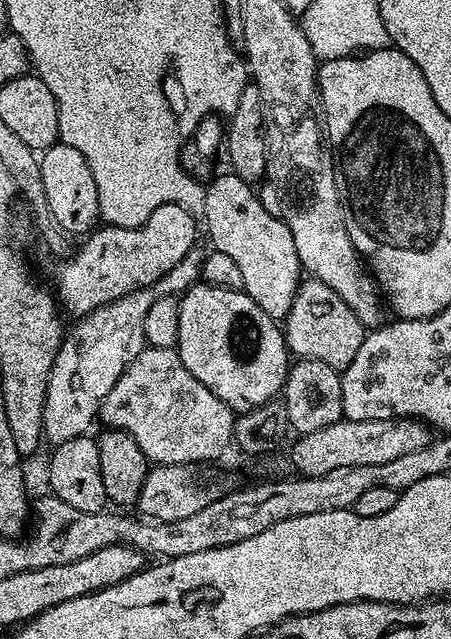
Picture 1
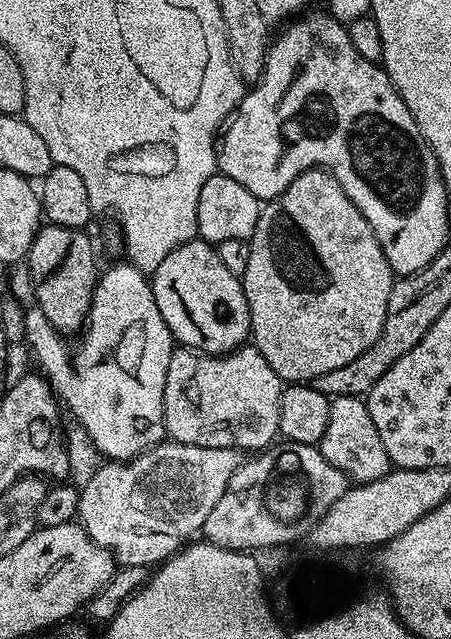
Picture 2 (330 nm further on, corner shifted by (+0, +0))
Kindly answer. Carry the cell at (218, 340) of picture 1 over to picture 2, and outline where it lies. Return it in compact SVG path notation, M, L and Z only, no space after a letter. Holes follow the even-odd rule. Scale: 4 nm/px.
M197 238L170 250L158 270L150 273L150 283L154 302L158 302L158 310L177 345L210 356L222 356L225 352L235 352L249 339L252 330L250 306L246 302L241 277L230 274L230 270L222 266L222 258L218 258L215 247L207 240Z

